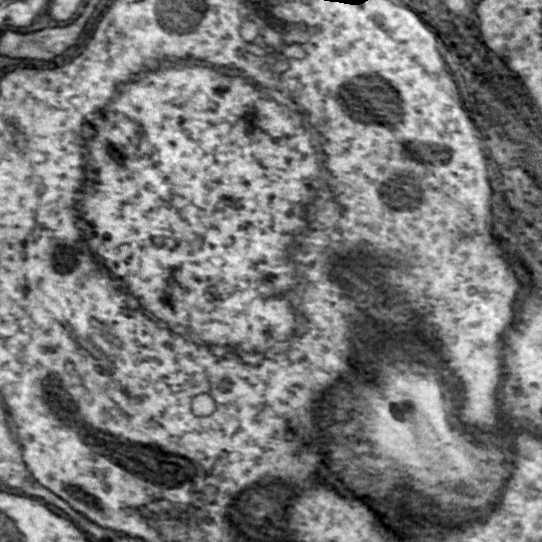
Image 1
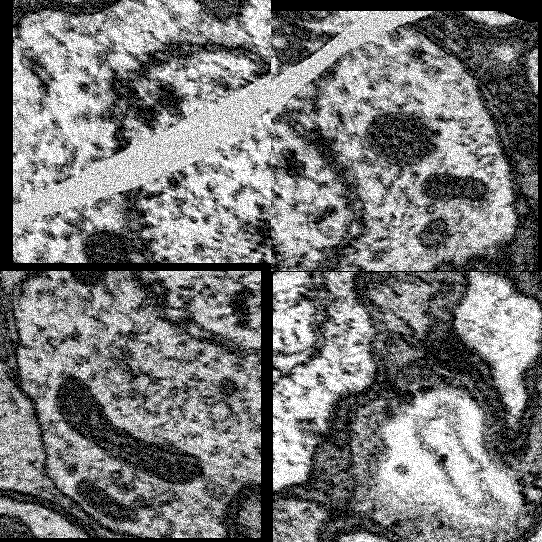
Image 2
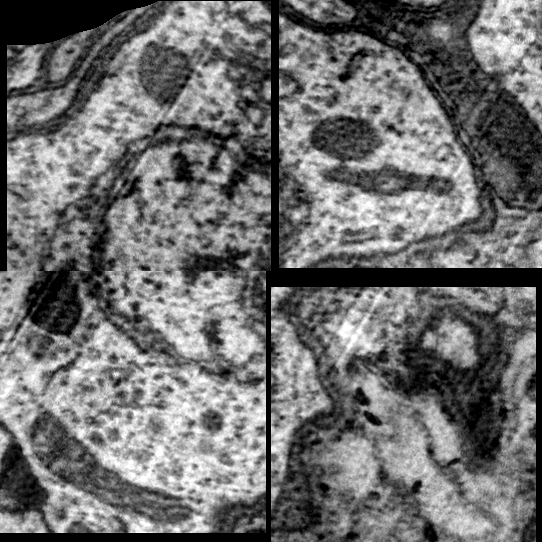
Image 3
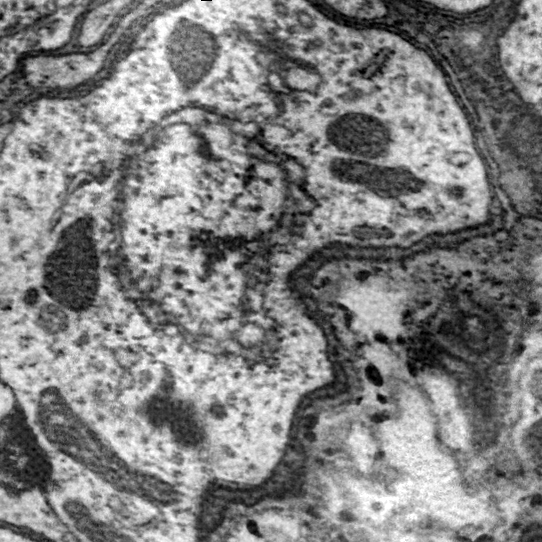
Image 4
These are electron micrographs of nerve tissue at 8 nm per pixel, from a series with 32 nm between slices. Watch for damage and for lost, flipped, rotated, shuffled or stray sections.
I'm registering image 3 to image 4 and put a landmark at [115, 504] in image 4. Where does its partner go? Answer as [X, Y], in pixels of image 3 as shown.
[119, 524]

